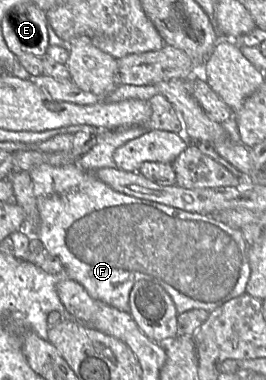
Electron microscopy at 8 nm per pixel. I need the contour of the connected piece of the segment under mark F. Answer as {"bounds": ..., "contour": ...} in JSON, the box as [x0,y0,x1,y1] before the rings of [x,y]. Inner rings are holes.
{"bounds":[30,163,250,314],"contour":[[[75,163],[76,173],[50,175],[45,169],[37,167],[30,172],[33,180],[33,192],[36,198],[37,209],[40,217],[38,239],[42,243],[47,254],[58,257],[64,267],[59,274],[64,274],[65,279],[79,283],[95,300],[104,302],[120,311],[128,312],[129,295],[133,285],[143,279],[152,280],[160,284],[173,300],[177,314],[192,310],[202,309],[211,313],[216,308],[232,298],[241,296],[246,291],[246,286],[250,277],[250,264],[248,259],[248,245],[242,233],[237,228],[232,228],[213,217],[213,215],[203,215],[184,211],[172,206],[158,202],[148,201],[132,197],[113,190],[111,187],[100,181],[92,172],[81,168]]]}

